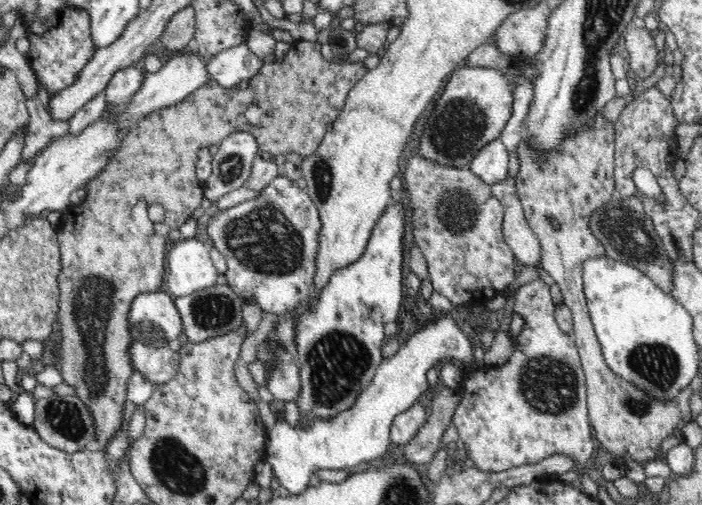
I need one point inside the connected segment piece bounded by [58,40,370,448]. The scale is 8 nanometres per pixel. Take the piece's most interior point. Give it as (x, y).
(107, 263)

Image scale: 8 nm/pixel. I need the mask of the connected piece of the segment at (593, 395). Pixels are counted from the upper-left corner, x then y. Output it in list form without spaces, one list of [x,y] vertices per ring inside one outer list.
[[[598,114],[594,130],[566,136],[560,148],[562,150],[552,152],[552,158],[548,156],[548,164],[540,168],[534,162],[534,150],[530,150],[522,140],[522,170],[516,180],[520,204],[532,232],[538,236],[540,246],[544,248],[544,270],[554,278],[556,286],[562,292],[564,304],[574,316],[572,336],[576,340],[584,376],[588,380],[588,408],[590,426],[596,430],[594,436],[598,436],[600,444],[616,456],[622,468],[624,456],[630,456],[640,464],[648,464],[660,458],[660,448],[664,440],[674,436],[674,428],[682,420],[682,414],[676,402],[652,402],[646,394],[630,388],[630,384],[626,384],[624,380],[620,382],[620,378],[608,368],[590,318],[584,288],[584,264],[590,260],[608,258],[602,242],[590,230],[590,216],[602,204],[610,202],[614,194],[614,128],[608,126],[604,116]]]

